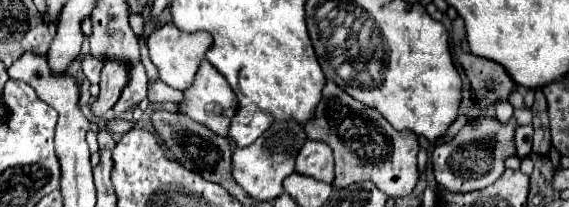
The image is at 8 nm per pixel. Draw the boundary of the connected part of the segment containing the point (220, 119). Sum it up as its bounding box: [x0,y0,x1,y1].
[178,60,238,136]

